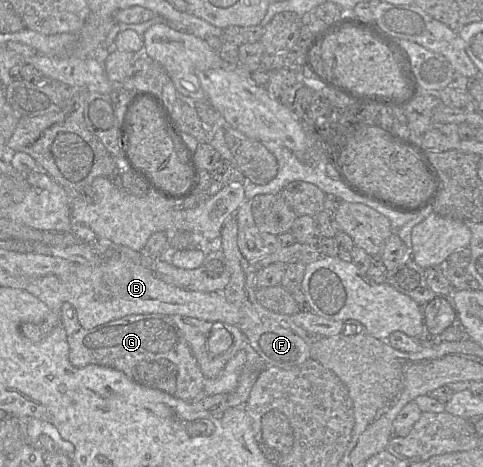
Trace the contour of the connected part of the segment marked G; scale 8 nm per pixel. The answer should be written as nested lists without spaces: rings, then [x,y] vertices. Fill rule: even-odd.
[[[64,303],[59,317],[67,335],[69,361],[74,367],[91,364],[105,366],[123,372],[140,385],[161,390],[187,402],[203,398],[207,378],[202,374],[183,333],[169,315],[129,315],[93,329],[84,329],[74,307]]]

